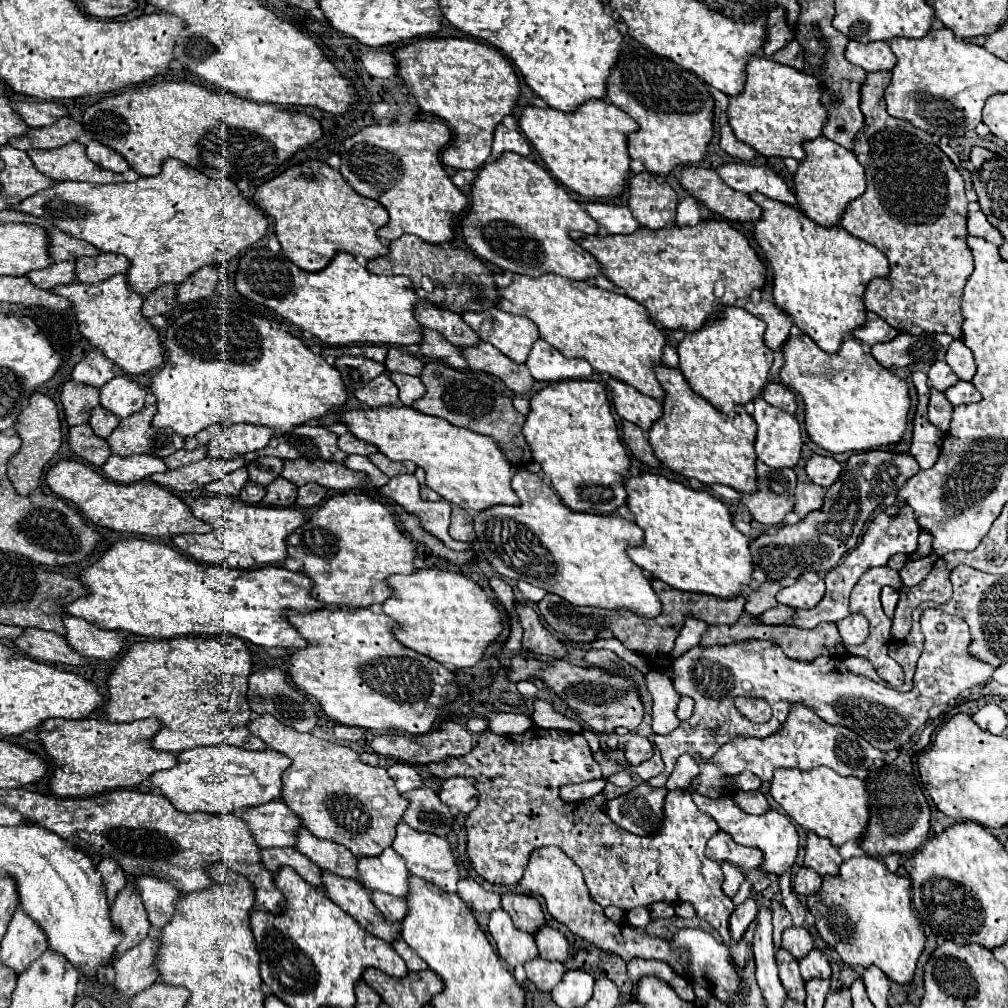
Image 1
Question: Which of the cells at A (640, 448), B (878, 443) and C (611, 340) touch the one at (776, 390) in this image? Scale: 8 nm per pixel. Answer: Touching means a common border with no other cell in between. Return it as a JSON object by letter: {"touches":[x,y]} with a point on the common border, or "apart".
{"A":"apart","B":{"touches":[788,387]},"C":"apart"}

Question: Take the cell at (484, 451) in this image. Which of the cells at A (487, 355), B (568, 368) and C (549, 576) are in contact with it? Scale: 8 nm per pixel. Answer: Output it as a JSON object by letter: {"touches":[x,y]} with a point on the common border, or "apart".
{"A":"apart","B":"apart","C":{"touches":[505,504]}}

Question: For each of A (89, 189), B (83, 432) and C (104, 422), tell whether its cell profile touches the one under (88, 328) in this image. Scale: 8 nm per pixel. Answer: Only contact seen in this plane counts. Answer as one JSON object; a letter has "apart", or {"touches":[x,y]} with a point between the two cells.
{"A":{"touches":[131,288]},"B":"apart","C":"apart"}

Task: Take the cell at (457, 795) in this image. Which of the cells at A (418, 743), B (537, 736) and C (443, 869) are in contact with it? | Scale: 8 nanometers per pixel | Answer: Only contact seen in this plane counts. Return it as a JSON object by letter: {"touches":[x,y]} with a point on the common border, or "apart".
{"A":"apart","B":{"touches":[471,783]},"C":"apart"}

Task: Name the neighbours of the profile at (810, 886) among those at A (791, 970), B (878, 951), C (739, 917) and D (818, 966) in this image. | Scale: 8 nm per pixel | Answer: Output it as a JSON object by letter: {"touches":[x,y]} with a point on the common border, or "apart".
{"A":"apart","B":{"touches":[819,888]},"C":"apart","D":"apart"}

